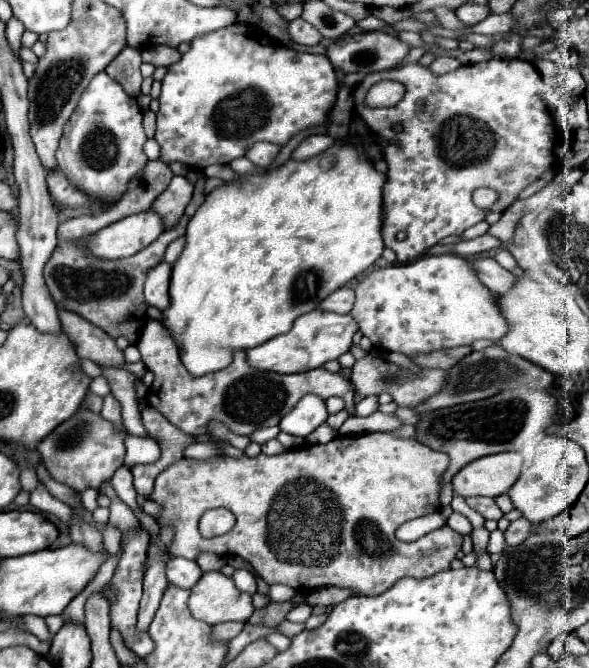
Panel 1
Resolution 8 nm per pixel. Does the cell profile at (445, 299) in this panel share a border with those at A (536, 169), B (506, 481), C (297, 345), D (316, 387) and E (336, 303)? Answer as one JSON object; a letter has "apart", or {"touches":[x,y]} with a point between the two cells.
{"A":{"touches":[409,261]},"B":"apart","C":{"touches":[354,320]},"D":"apart","E":{"touches":[355,299]}}

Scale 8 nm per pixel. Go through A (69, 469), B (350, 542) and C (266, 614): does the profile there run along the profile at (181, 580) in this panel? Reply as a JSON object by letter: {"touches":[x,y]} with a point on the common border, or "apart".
{"A":"apart","B":{"touches":[183,557]},"C":"apart"}

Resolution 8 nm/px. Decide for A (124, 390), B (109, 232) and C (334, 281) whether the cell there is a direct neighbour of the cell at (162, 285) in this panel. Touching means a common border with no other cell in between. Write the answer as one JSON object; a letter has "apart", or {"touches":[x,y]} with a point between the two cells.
{"A":"apart","B":"apart","C":{"touches":[168,289]}}

